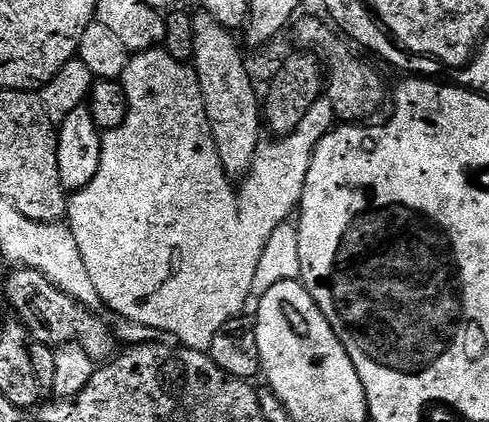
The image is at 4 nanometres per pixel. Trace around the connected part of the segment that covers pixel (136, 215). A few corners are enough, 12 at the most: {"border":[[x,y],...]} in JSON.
{"border":[[155,47],[66,217],[102,305],[209,351],[302,204],[321,99],[242,194]]}

